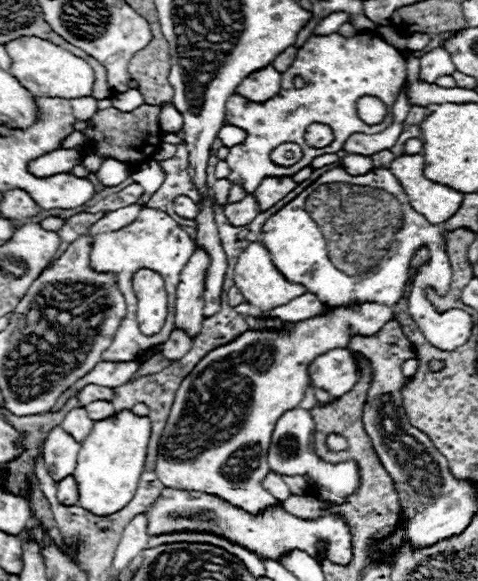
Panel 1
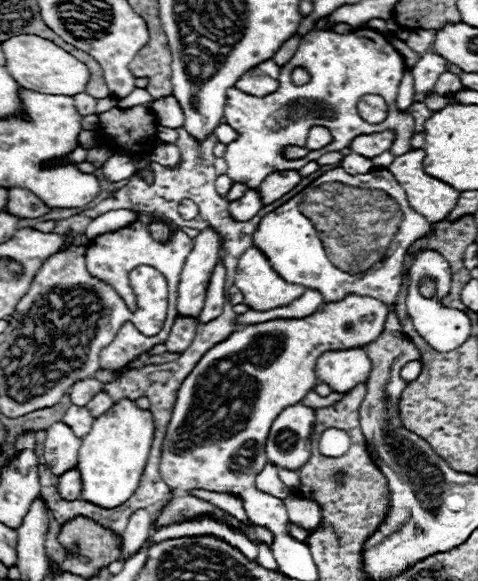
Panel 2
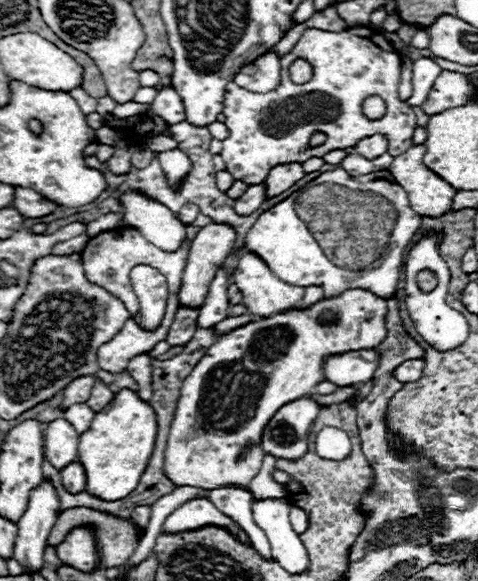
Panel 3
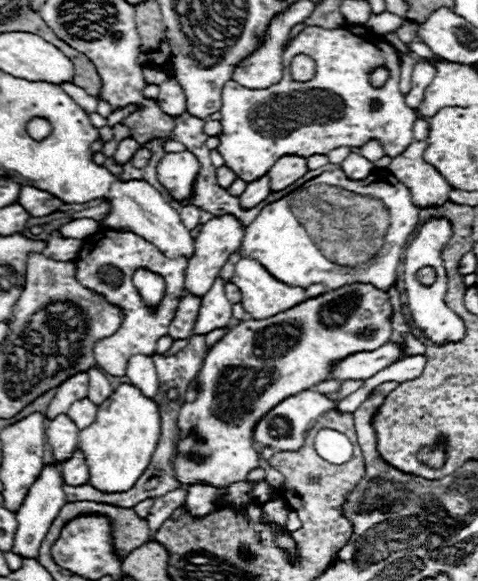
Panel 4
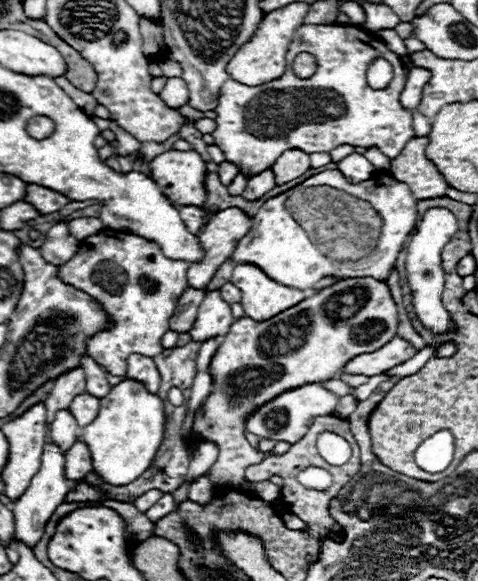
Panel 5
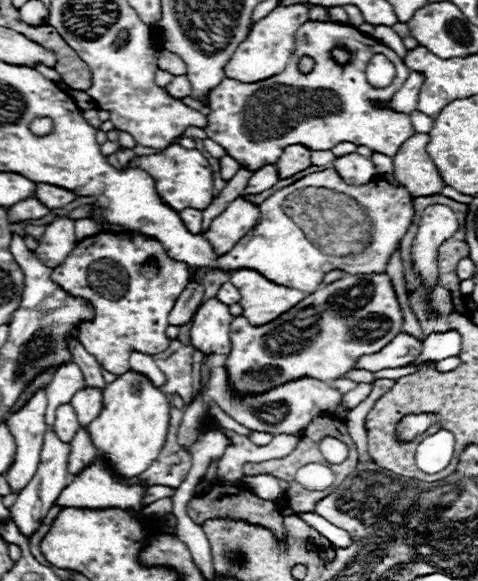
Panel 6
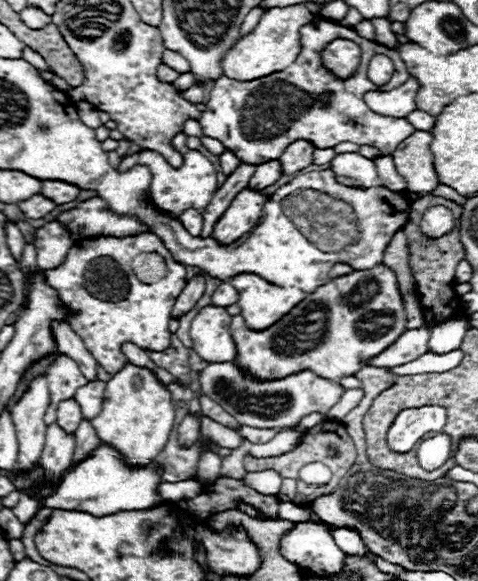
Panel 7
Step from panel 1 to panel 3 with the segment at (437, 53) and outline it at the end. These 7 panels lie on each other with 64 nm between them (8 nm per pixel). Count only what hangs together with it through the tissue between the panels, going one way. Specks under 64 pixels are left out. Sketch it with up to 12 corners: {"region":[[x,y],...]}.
{"region":[[430,58],[414,62],[410,106],[426,100],[442,68]]}

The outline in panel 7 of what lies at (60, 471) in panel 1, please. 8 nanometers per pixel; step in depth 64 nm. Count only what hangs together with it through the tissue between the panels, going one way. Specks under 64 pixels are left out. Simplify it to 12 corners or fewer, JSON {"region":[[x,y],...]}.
{"region":[[74,398],[58,406],[58,424],[74,432],[82,422],[80,404]]}

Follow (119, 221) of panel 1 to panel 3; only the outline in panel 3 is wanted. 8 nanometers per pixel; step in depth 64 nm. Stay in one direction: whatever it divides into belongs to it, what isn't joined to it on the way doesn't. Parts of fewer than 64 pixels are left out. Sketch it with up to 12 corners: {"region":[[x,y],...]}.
{"region":[[104,214],[88,224],[88,236],[116,230],[122,214]]}

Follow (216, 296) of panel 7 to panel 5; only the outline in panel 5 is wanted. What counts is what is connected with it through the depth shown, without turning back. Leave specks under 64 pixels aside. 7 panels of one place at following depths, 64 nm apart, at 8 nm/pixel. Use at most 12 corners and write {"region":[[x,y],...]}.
{"region":[[230,282],[220,288],[222,300],[240,302],[240,290]]}

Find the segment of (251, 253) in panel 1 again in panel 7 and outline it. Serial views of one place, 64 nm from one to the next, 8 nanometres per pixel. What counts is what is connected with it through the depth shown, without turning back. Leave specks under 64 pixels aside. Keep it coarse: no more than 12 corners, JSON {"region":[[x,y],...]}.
{"region":[[238,274],[240,316],[266,330],[306,294],[256,274]]}

